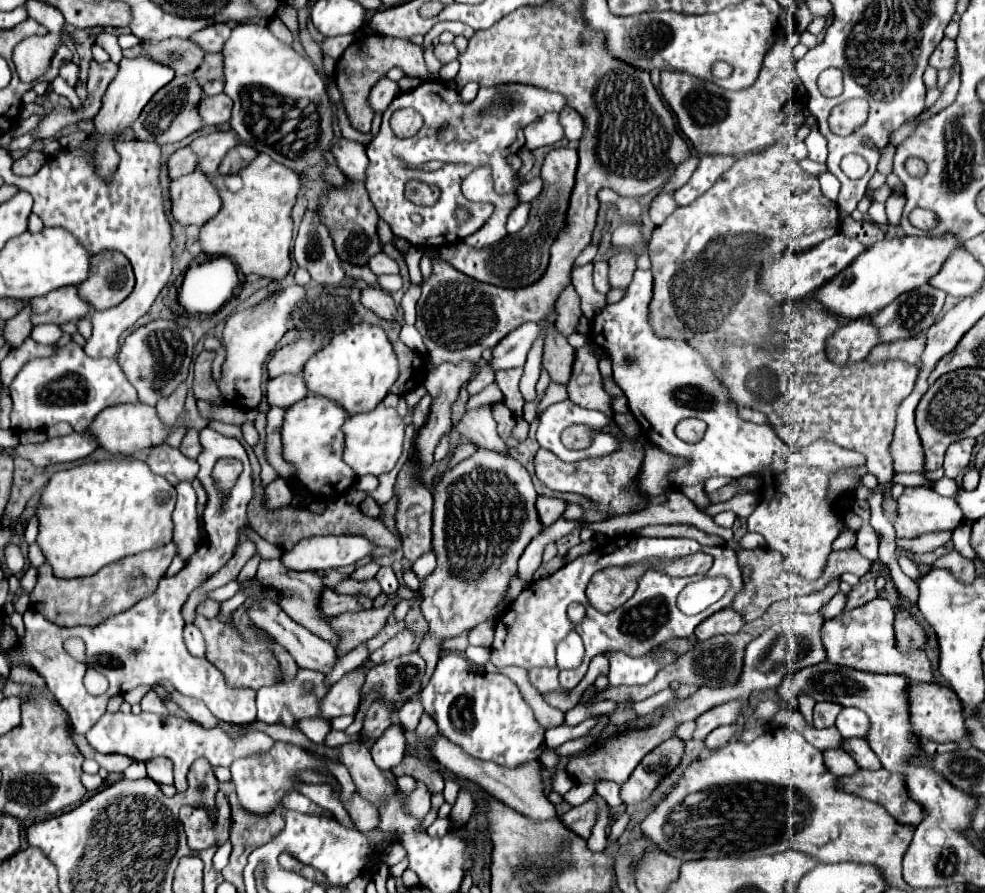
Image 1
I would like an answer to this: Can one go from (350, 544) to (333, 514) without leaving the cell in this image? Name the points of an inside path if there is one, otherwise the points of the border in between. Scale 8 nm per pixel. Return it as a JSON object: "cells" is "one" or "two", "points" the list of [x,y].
{"cells":"two","points":[[283,552],[291,551],[292,547],[295,547],[296,543],[299,543],[302,539],[328,535],[361,535],[373,541],[377,546]]}

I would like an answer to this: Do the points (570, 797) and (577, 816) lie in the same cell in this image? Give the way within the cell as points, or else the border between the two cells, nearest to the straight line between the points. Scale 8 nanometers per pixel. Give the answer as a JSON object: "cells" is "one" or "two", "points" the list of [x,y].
{"cells":"two","points":[[572,807],[578,807],[578,805],[586,803],[586,801],[588,801],[588,799],[590,799],[590,797],[592,797],[592,795],[595,794]]}

